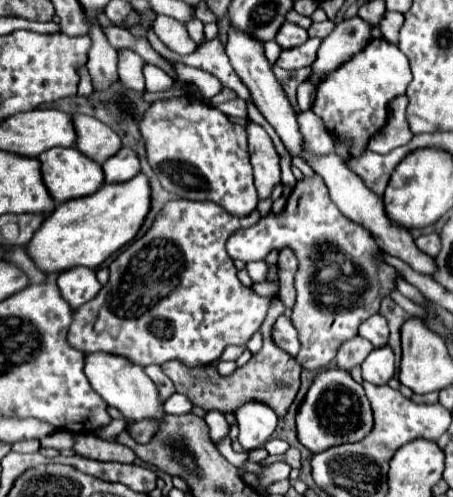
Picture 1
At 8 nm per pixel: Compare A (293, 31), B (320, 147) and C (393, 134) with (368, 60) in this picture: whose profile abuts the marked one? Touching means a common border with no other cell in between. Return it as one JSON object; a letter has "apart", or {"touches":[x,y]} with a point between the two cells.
{"A":"apart","B":{"touches":[324,124]},"C":{"touches":[386,119]}}

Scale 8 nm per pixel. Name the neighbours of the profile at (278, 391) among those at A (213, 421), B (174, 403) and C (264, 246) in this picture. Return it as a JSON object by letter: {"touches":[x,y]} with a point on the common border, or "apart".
{"A":{"touches":[215,408]},"B":{"touches":[184,396]},"C":{"touches":[298,362]}}

